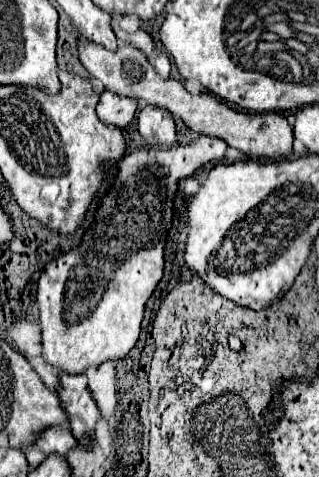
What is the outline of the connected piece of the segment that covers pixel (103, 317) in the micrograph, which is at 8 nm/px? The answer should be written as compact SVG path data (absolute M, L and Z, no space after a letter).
M200 136L196 142L184 146L152 146L124 154L124 158L116 164L118 172L110 190L98 204L94 224L84 232L78 246L48 262L40 276L38 306L42 326L42 358L48 364L68 374L82 374L86 368L100 366L106 360L120 360L134 348L140 336L144 306L164 276L164 248L172 226L178 182L194 176L194 172L204 164L222 160L226 148L228 144L220 138Z

